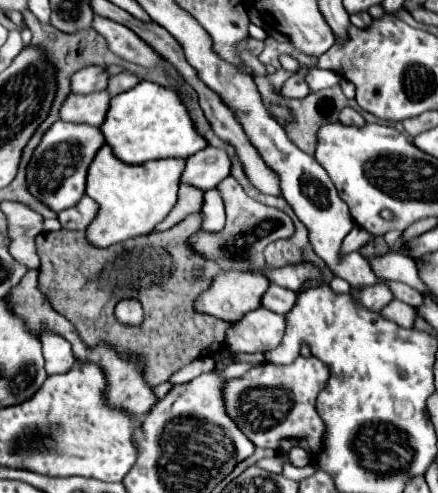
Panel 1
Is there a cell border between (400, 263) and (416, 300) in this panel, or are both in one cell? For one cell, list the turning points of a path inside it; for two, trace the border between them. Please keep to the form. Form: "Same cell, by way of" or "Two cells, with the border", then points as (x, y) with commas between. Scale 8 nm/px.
Two cells, with the border (383, 281), (395, 280), (398, 282), (403, 282), (404, 284), (408, 284), (408, 286), (415, 288), (416, 290), (418, 290), (418, 292), (423, 293)

